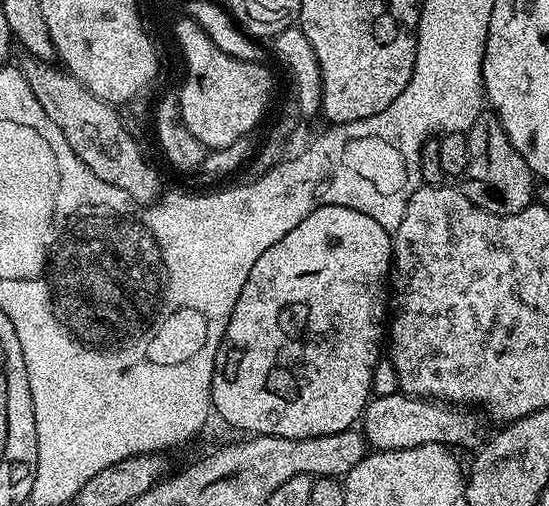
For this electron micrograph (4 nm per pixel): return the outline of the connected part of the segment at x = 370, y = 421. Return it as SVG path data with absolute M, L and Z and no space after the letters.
M397 392L381 398L373 397L369 401L362 415L362 433L365 443L373 451L414 448L427 442L449 448L475 447L481 441L479 417L481 415L472 408L461 408L439 400L414 398L411 394Z

